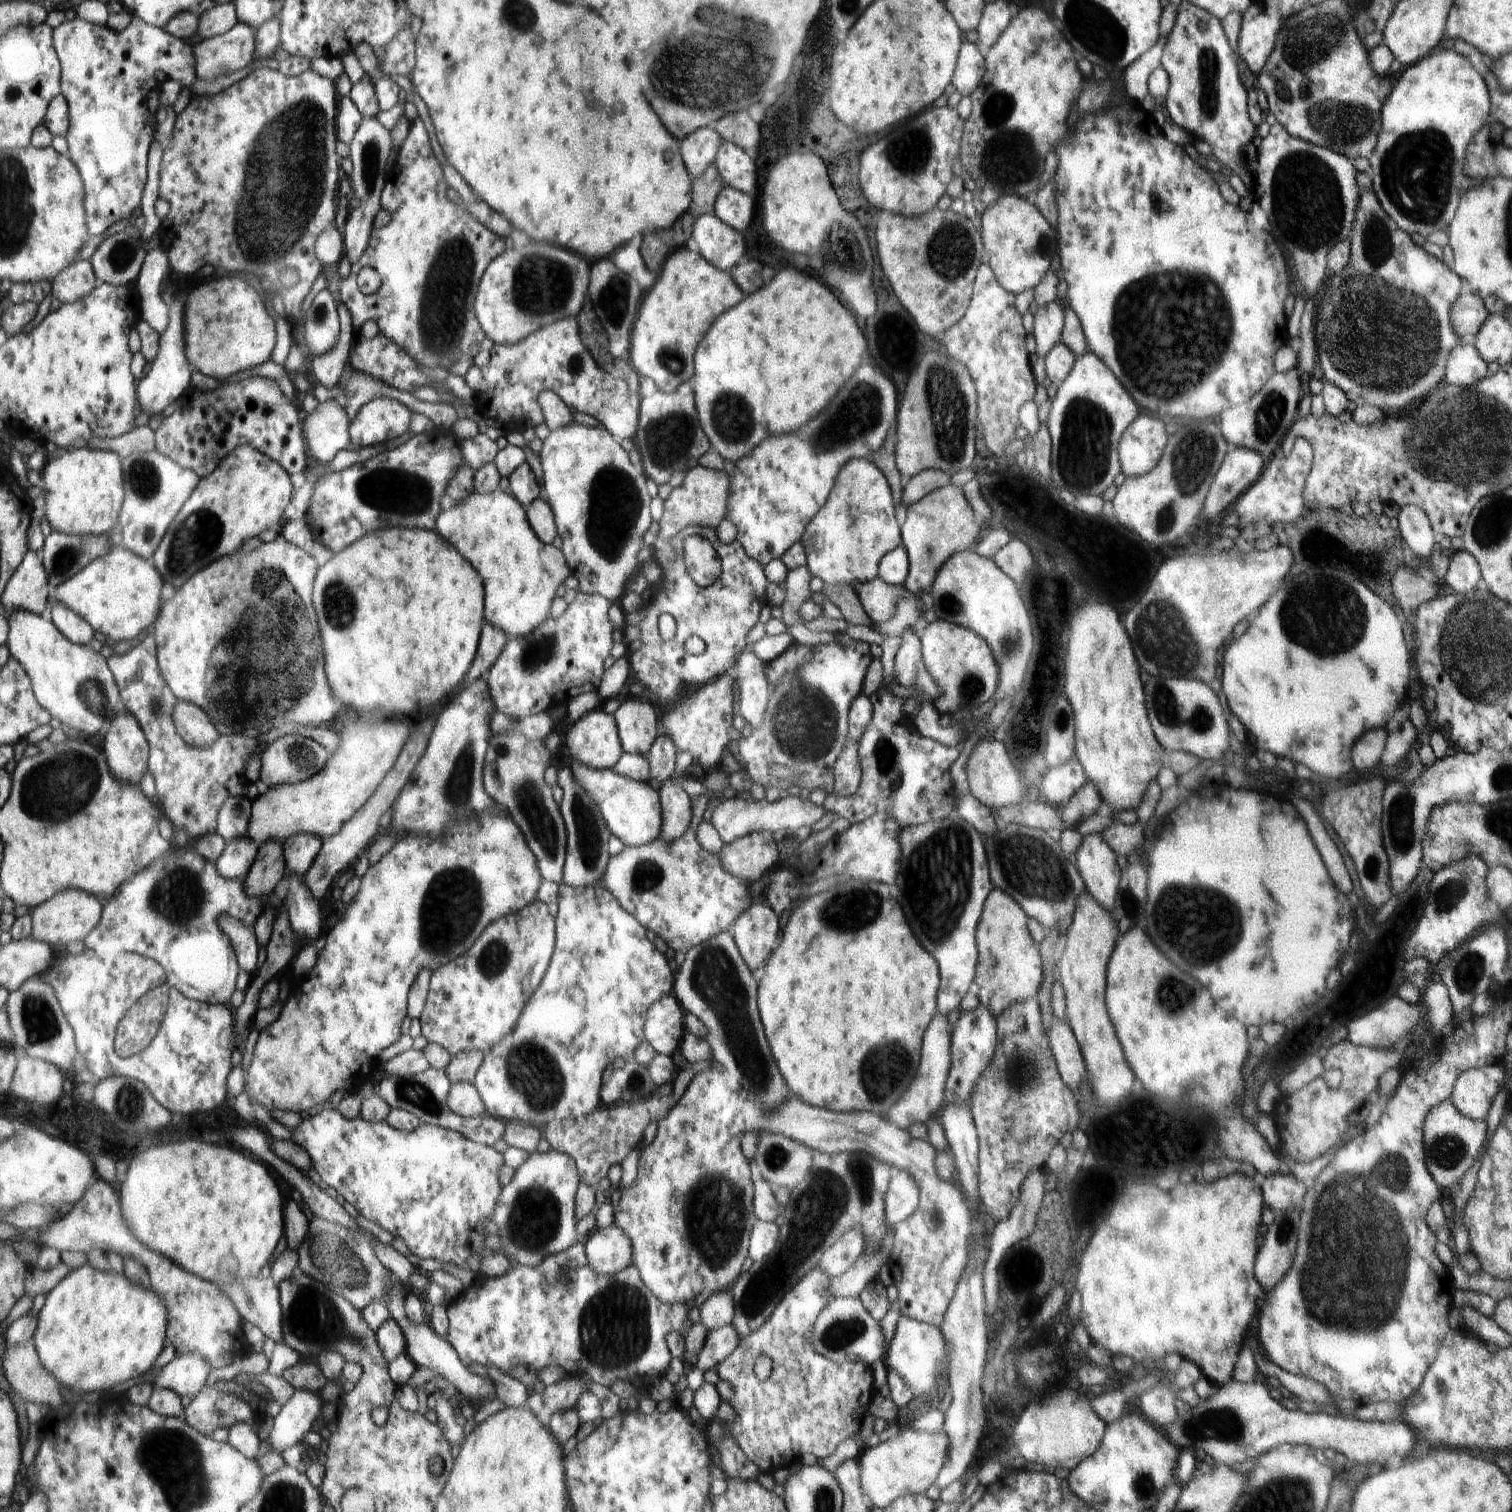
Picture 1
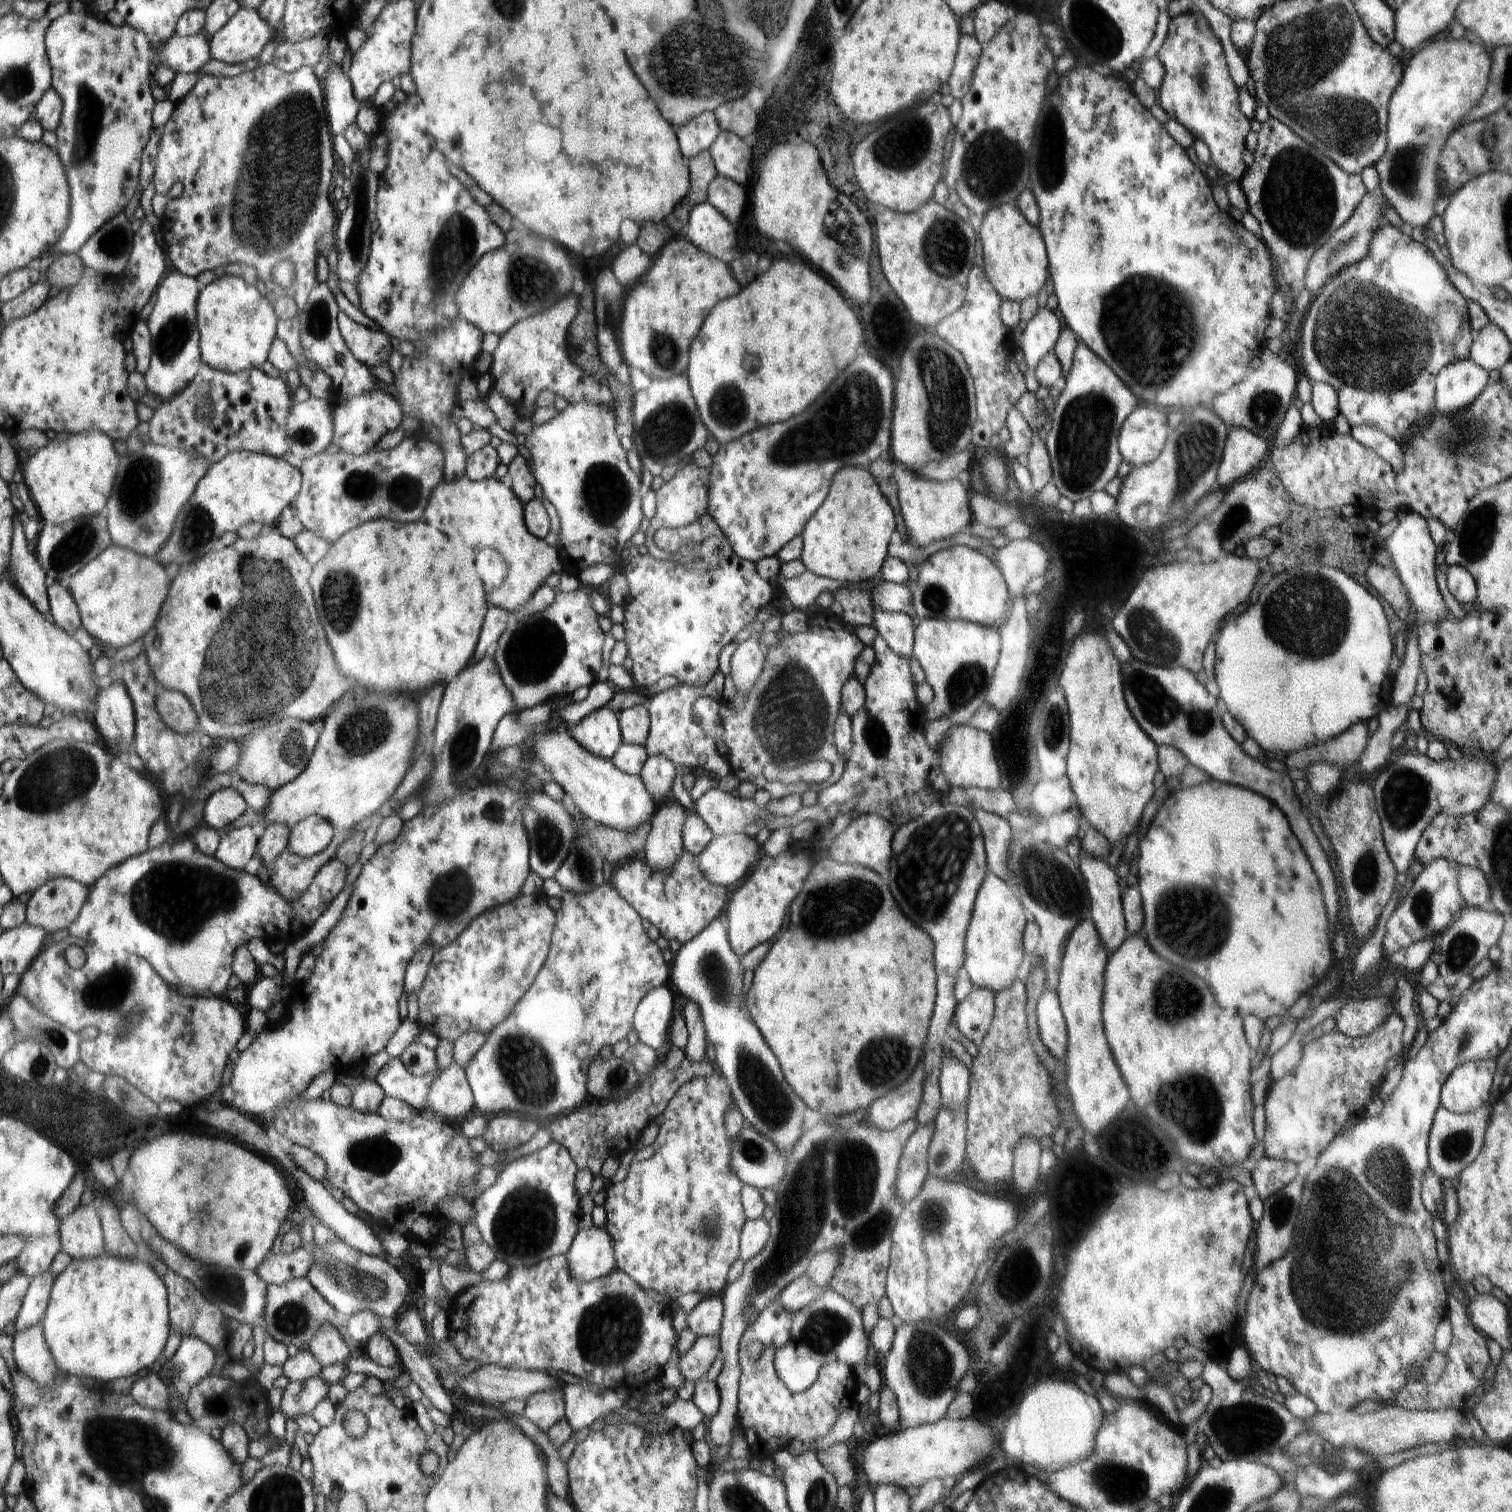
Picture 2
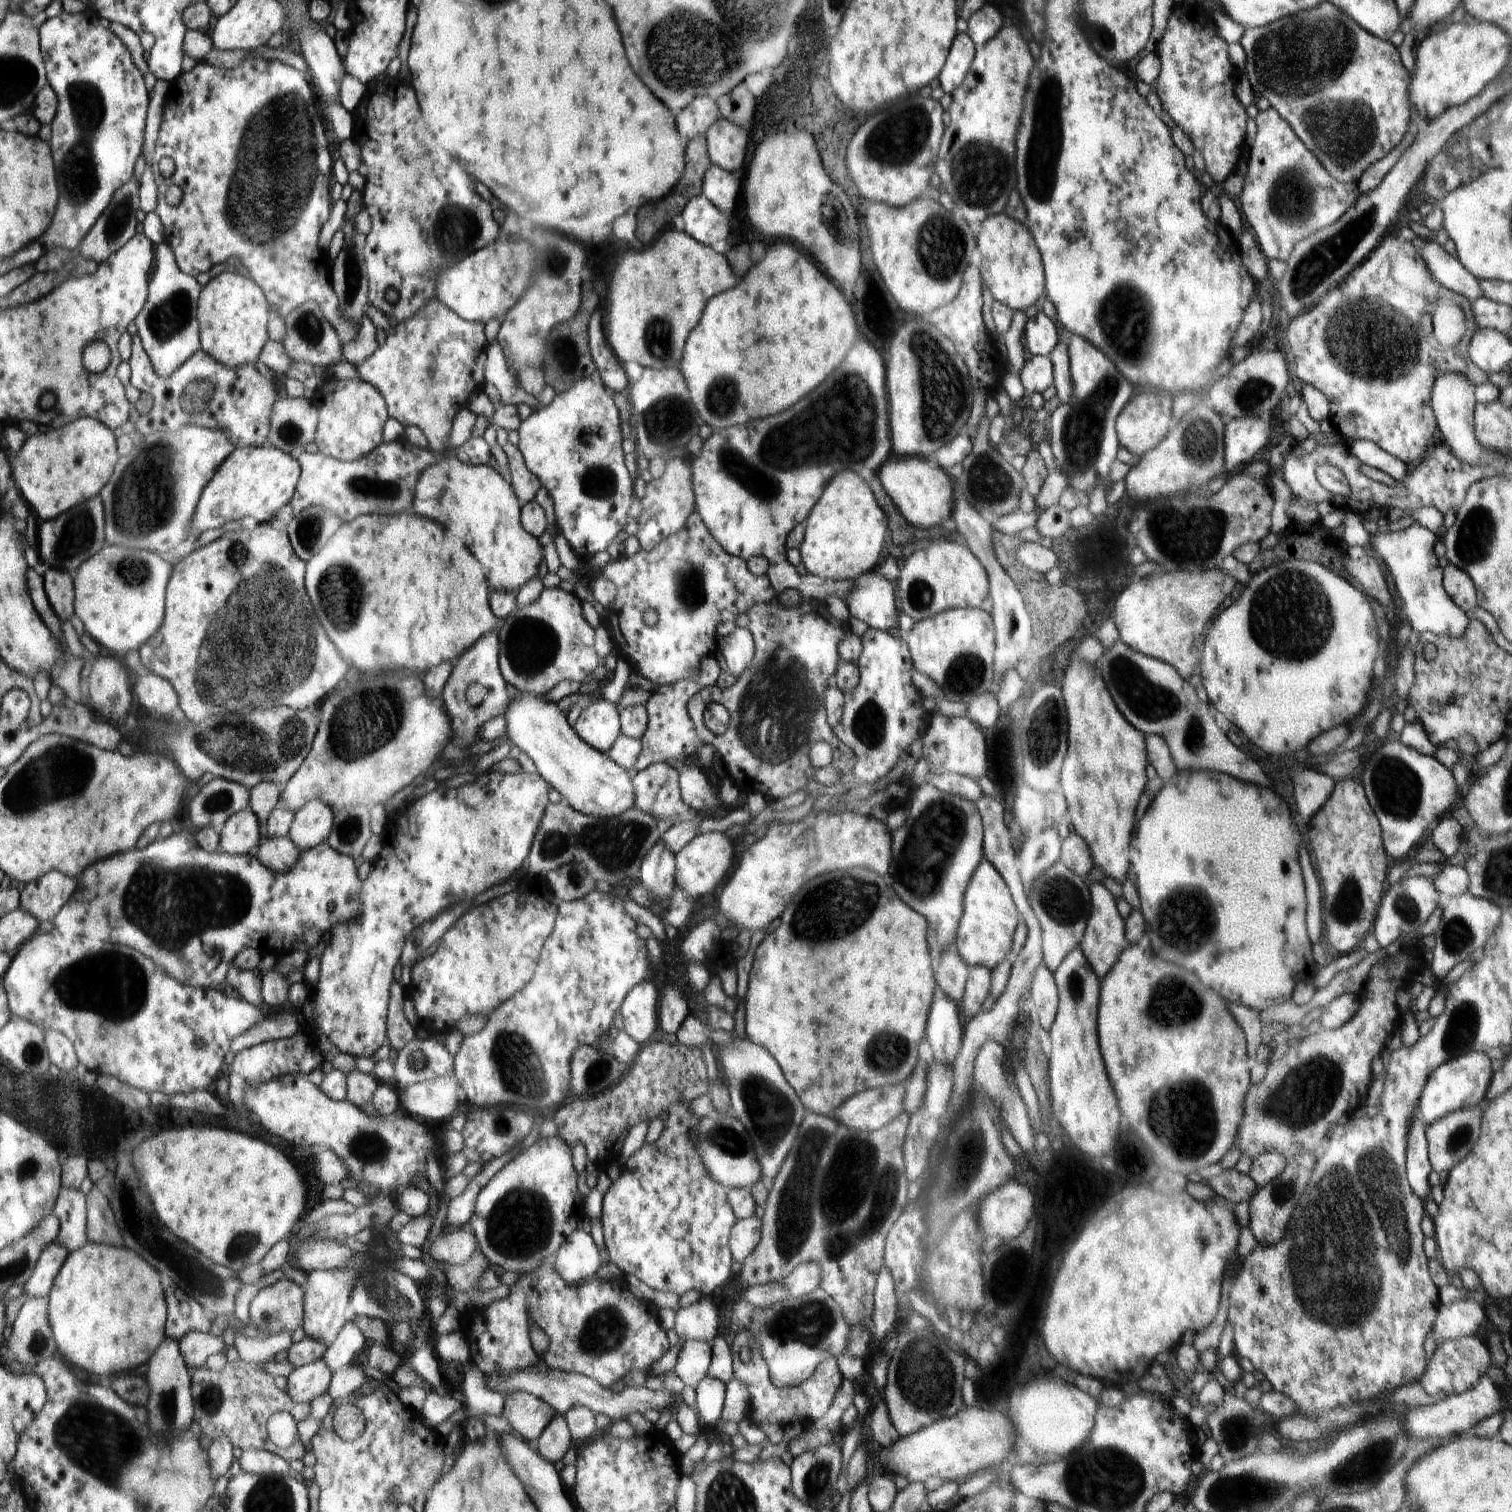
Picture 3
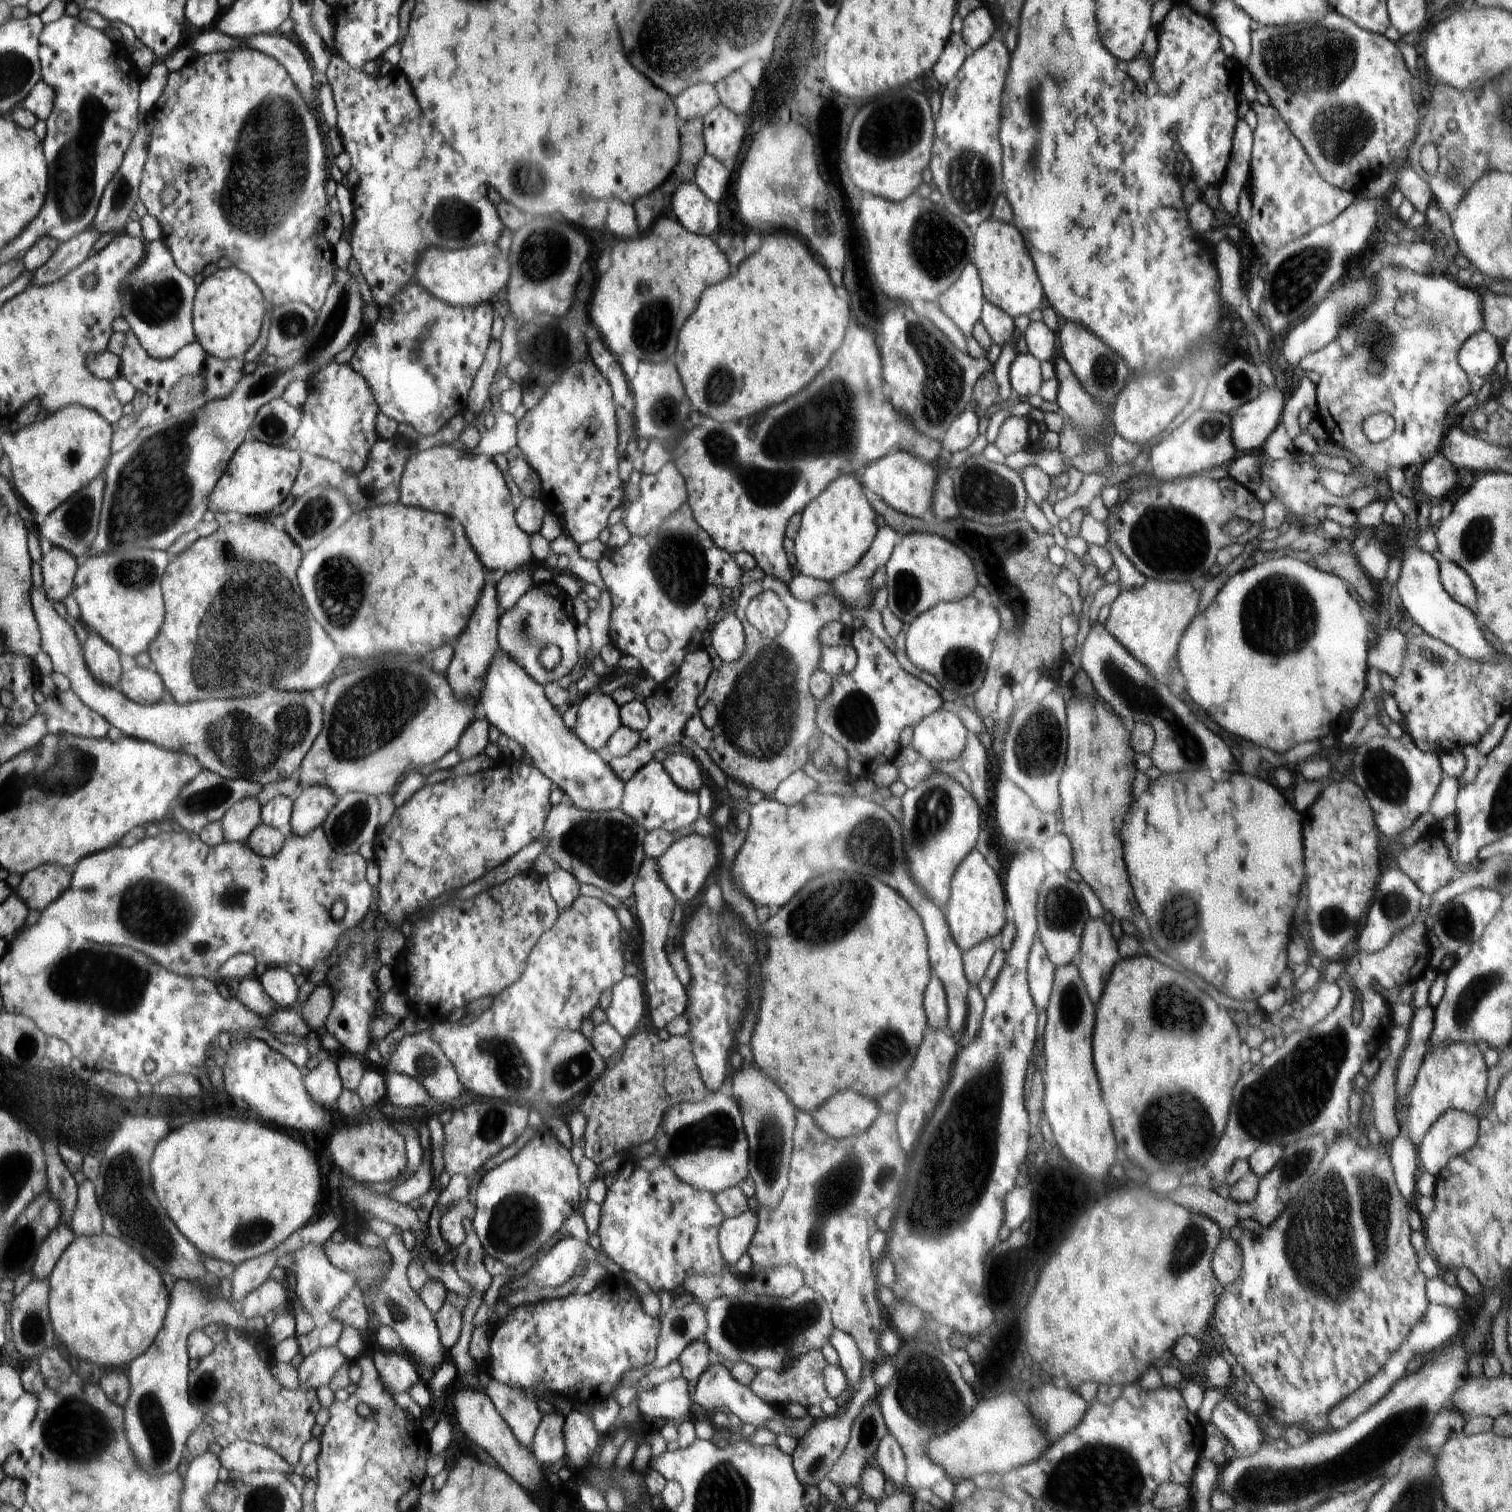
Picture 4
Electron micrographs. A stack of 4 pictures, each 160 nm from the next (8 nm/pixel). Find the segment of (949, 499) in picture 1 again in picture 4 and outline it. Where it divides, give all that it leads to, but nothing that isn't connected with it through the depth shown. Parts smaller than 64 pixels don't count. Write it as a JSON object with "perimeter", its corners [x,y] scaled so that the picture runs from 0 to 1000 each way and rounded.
{"perimeter":[[[592,298],[585,303],[577,306],[568,313],[570,320],[572,320],[575,325],[581,328],[585,333],[587,333],[591,337],[600,340],[603,342],[608,343],[614,336],[617,335],[617,329],[621,313],[614,306],[608,304],[601,299]]]}

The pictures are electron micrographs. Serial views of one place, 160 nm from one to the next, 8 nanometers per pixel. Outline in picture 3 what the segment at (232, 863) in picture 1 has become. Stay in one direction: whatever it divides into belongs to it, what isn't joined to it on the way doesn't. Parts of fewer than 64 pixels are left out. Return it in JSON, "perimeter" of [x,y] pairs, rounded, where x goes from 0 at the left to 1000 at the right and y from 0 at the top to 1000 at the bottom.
{"perimeter":[[[165,534],[154,540],[146,549],[146,562],[152,566],[167,565],[172,558],[172,544]]]}

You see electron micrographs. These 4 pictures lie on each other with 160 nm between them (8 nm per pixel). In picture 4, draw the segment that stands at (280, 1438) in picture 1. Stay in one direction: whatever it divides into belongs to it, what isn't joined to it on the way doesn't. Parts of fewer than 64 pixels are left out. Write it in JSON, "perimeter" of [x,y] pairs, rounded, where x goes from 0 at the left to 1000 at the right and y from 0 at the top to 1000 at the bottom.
{"perimeter":[[[222,891],[210,892],[206,896],[200,898],[197,903],[198,917],[203,919],[210,919],[217,917],[224,905],[228,902],[228,896]]]}

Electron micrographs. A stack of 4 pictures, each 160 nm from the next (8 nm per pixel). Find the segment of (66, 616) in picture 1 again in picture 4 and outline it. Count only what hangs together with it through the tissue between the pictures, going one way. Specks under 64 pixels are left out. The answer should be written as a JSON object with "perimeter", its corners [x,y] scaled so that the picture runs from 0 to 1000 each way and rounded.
{"perimeter":[[[32,362],[26,372],[28,388],[32,396],[41,398],[49,389],[50,378],[52,377],[50,370],[43,364]]]}

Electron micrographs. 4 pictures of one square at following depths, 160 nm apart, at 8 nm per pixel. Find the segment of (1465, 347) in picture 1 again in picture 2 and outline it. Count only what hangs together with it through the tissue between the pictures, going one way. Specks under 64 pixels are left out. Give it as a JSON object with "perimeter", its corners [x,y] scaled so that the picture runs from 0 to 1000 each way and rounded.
{"perimeter":[[[972,237],[955,242],[949,253],[949,273],[962,274],[972,269],[985,253],[985,247]]]}

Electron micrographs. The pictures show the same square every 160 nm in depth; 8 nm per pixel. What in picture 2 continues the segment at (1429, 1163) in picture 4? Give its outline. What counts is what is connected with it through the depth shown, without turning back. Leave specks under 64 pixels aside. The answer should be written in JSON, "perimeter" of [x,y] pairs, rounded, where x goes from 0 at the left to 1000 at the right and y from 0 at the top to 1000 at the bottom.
{"perimeter":[[[981,730],[978,734],[972,735],[963,736],[958,735],[954,732],[950,734],[947,746],[945,749],[944,767],[946,774],[952,779],[960,780],[963,779],[970,771],[972,771],[979,761],[981,759],[983,747],[984,747],[985,731]]]}

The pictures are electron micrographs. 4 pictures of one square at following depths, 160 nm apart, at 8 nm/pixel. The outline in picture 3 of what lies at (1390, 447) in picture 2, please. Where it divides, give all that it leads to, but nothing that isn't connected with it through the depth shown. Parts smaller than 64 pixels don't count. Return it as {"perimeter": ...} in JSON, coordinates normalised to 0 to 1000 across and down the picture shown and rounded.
{"perimeter":[[[893,290],[891,294],[897,300],[897,303],[906,310],[913,311],[923,319],[927,319],[930,316],[931,308],[907,292]]]}

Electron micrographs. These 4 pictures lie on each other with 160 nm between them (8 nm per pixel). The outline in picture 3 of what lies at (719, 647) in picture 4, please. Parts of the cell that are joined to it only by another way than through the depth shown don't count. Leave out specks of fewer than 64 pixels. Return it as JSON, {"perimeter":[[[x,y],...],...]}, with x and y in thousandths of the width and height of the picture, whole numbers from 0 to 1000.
{"perimeter":[[[489,415],[479,421],[479,428],[476,435],[480,437],[480,443],[485,448],[489,447],[499,436],[499,423],[496,417]]]}

